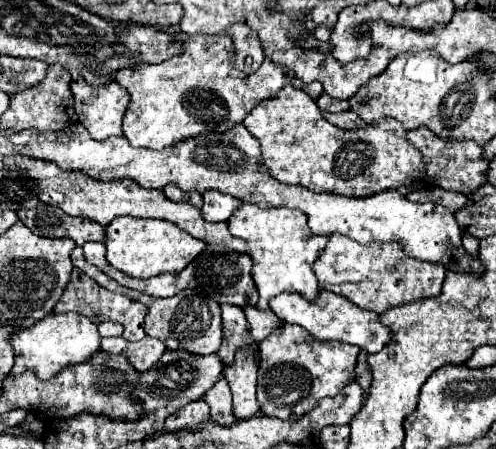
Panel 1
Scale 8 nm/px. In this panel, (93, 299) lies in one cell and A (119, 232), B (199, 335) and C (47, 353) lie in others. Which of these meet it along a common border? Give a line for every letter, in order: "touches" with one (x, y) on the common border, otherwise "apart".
A: apart
B: touches (118, 293)
C: touches (79, 314)

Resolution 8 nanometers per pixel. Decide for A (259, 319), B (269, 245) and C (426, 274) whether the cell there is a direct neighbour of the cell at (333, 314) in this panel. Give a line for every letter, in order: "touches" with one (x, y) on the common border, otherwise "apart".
A: touches (276, 315)
B: touches (296, 293)
C: touches (351, 301)

